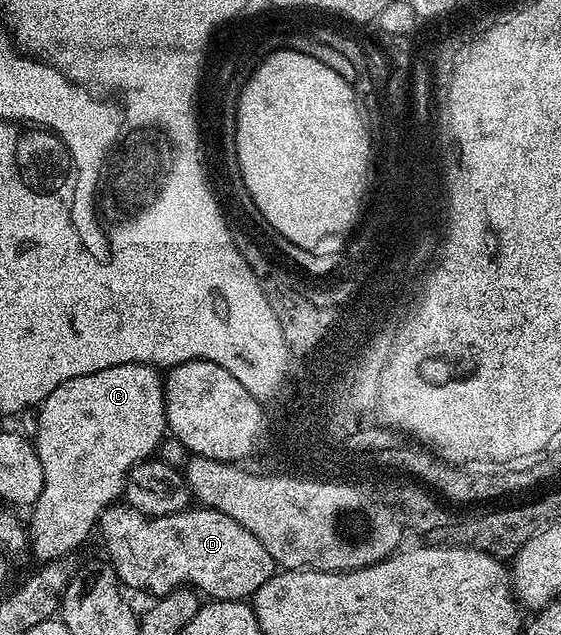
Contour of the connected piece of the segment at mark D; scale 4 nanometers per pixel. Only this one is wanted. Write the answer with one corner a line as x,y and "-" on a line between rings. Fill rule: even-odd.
118,502
101,515
99,536
100,532
105,539
104,555
108,563
113,565
118,581
126,589
150,592
153,598
166,596
174,588
188,586
204,594
209,600
245,600
252,597
259,586
263,586
263,582
275,575
271,554
267,554
263,542
259,542
255,534
243,530
243,526
235,522
235,518
227,518
227,514
204,506
190,506
184,512
176,512
170,516
145,516
142,512
136,512

